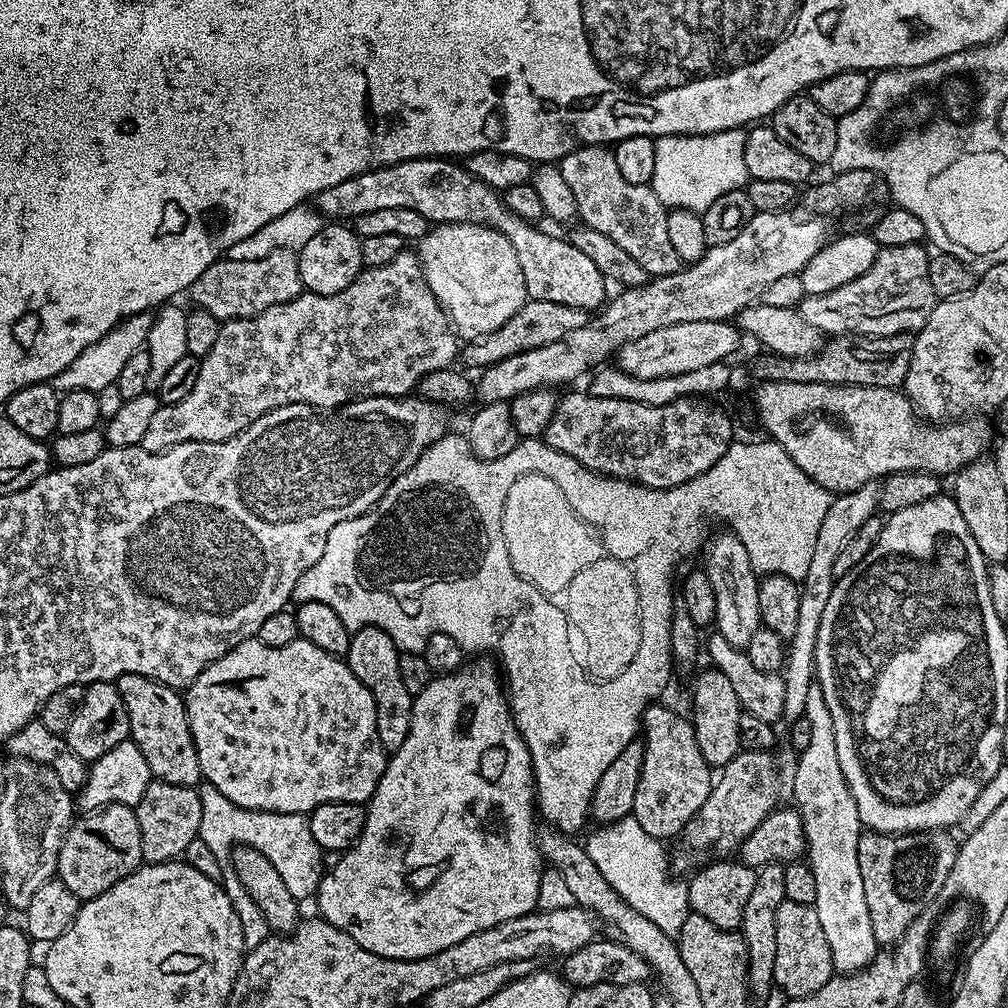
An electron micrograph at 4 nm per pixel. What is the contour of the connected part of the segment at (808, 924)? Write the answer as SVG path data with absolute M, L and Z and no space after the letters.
M784 900L776 911L776 929L778 930L778 958L774 958L775 987L781 988L788 998L809 996L814 990L822 990L826 982L834 975L830 945L826 942L826 933L818 923L818 914L810 904L799 904Z

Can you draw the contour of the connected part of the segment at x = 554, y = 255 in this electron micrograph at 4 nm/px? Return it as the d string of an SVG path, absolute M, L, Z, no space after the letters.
M420 156L416 160L399 160L389 168L374 168L371 172L363 172L354 178L346 178L346 182L338 182L338 186L330 186L330 190L322 190L314 198L314 207L321 216L333 221L355 221L357 216L368 214L370 210L390 210L391 208L405 208L418 210L422 218L426 218L433 225L437 224L485 224L488 228L498 230L510 238L514 246L514 254L518 254L518 266L522 266L522 278L526 282L529 297L542 302L558 302L562 306L587 308L596 310L605 303L604 285L606 279L597 266L586 258L577 246L571 244L568 238L559 240L548 232L539 232L535 223L524 220L514 214L504 205L504 197L496 189L486 186L474 174L470 174L463 163L452 158L438 156Z

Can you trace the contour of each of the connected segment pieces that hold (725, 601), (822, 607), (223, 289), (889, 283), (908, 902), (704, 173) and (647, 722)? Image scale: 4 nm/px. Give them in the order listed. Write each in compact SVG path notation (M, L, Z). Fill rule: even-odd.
M724 530L721 536L711 537L707 545L708 565L706 571L714 586L714 598L718 598L715 631L730 646L745 649L754 637L754 632L761 628L760 611L758 610L758 574L750 562L750 554L744 543L730 530Z
M875 483L864 484L852 492L839 493L833 499L830 510L826 510L826 518L822 518L822 526L818 530L818 539L814 542L814 555L810 558L810 566L806 569L806 578L800 584L800 601L798 602L798 630L786 644L786 663L782 669L786 686L786 702L784 703L785 721L791 722L804 715L806 710L806 694L810 694L810 686L816 674L816 639L818 626L822 622L822 614L826 610L826 602L830 602L830 594L834 590L837 576L834 574L834 562L838 554L842 554L846 542L858 534L862 522L877 515L880 503L880 489Z
M274 250L266 254L266 258L250 258L249 260L230 260L221 258L216 260L202 274L198 274L196 281L192 283L190 297L195 307L214 314L221 322L226 320L248 320L252 316L262 314L262 310L270 310L270 306L278 306L298 298L305 291L302 282L302 274L298 270L298 255L290 250Z
M918 243L881 248L878 258L874 258L874 266L870 266L862 278L854 278L854 282L846 282L846 286L830 290L830 294L805 296L798 305L802 318L806 318L806 322L820 333L833 337L849 334L897 336L903 332L919 332L926 318L930 318L930 310L934 310L938 299L934 286L930 286L930 252L924 247L923 243Z
M948 830L907 834L861 831L858 870L862 870L862 890L866 890L866 906L870 906L870 926L874 926L877 945L895 946L914 918L929 911L928 903L939 897L956 857L958 840L952 834Z
M731 128L715 132L709 136L662 136L654 146L654 178L651 187L654 194L664 203L665 209L685 208L691 212L704 213L722 194L730 194L730 190L744 188L750 177L746 170L746 138L748 132L744 128Z
M664 702L651 704L644 712L642 739L642 774L634 794L632 816L654 839L668 842L679 837L688 820L694 818L702 802L712 793L714 772L702 758L702 750L698 750L691 719L687 715L679 716Z

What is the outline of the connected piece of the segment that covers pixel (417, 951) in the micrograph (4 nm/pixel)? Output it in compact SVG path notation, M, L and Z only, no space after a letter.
M469 659L453 672L433 675L426 690L414 698L410 734L406 734L406 742L402 742L402 746L398 746L398 750L387 757L382 778L374 790L372 799L366 804L364 829L360 832L356 843L337 859L341 860L333 868L331 865L330 870L325 871L314 897L314 903L320 907L319 915L323 920L338 926L338 930L350 934L350 938L354 938L358 946L391 960L417 960L430 954L438 954L438 950L446 950L470 938L470 934L478 934L490 926L533 911L540 902L538 886L542 857L538 843L538 823L536 824L538 808L530 750L516 728L512 709L508 707L501 673L495 667L480 668L476 660L479 659Z

